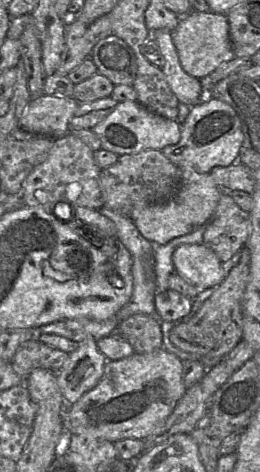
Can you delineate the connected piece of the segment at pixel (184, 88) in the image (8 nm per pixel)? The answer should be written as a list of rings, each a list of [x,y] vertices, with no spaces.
[[[158,29],[151,32],[150,38],[155,39],[160,47],[164,57],[162,71],[179,103],[192,107],[202,101],[201,81],[186,73],[182,68],[173,42],[173,32],[167,29]]]

